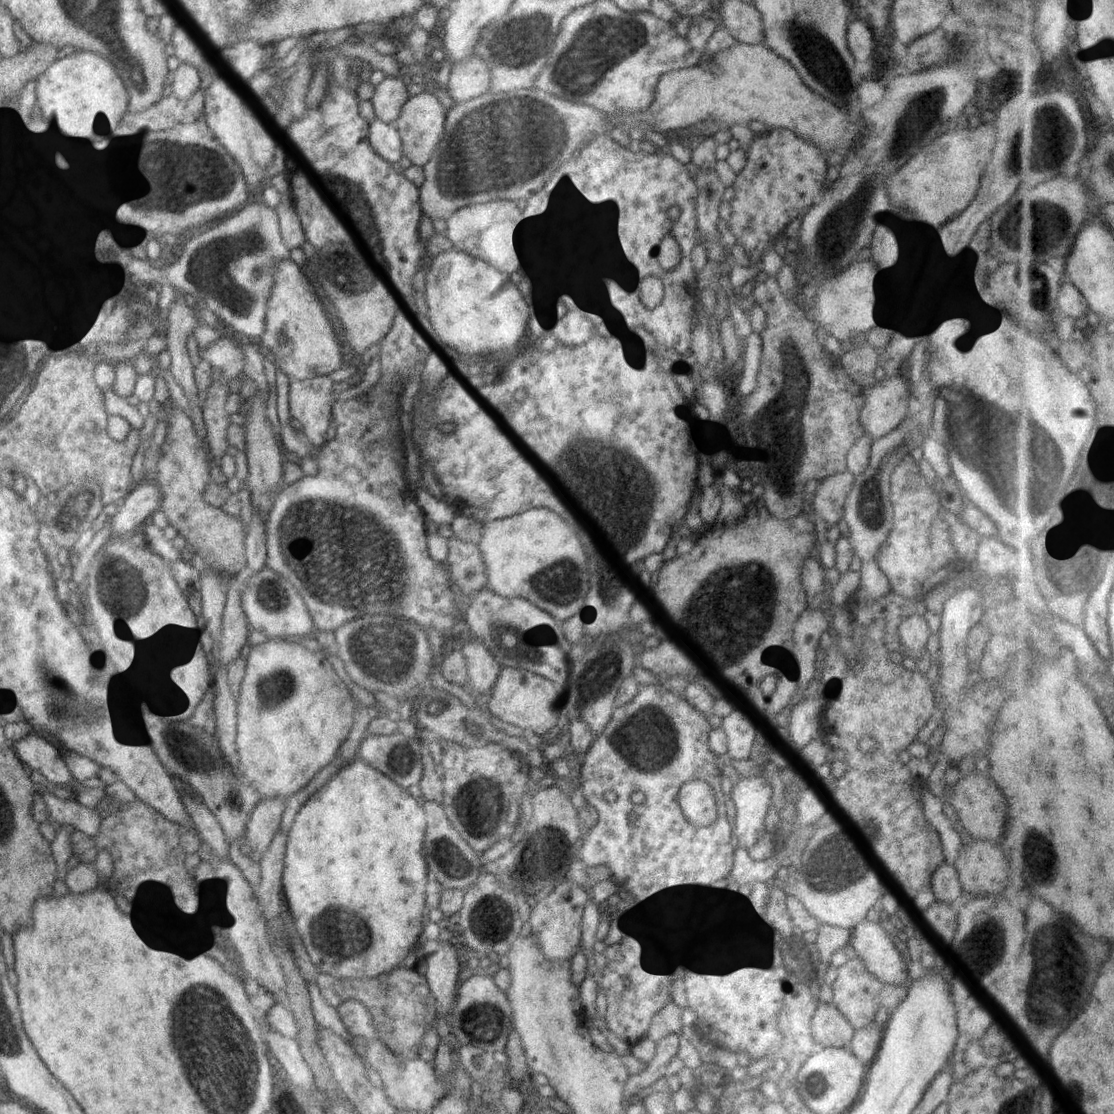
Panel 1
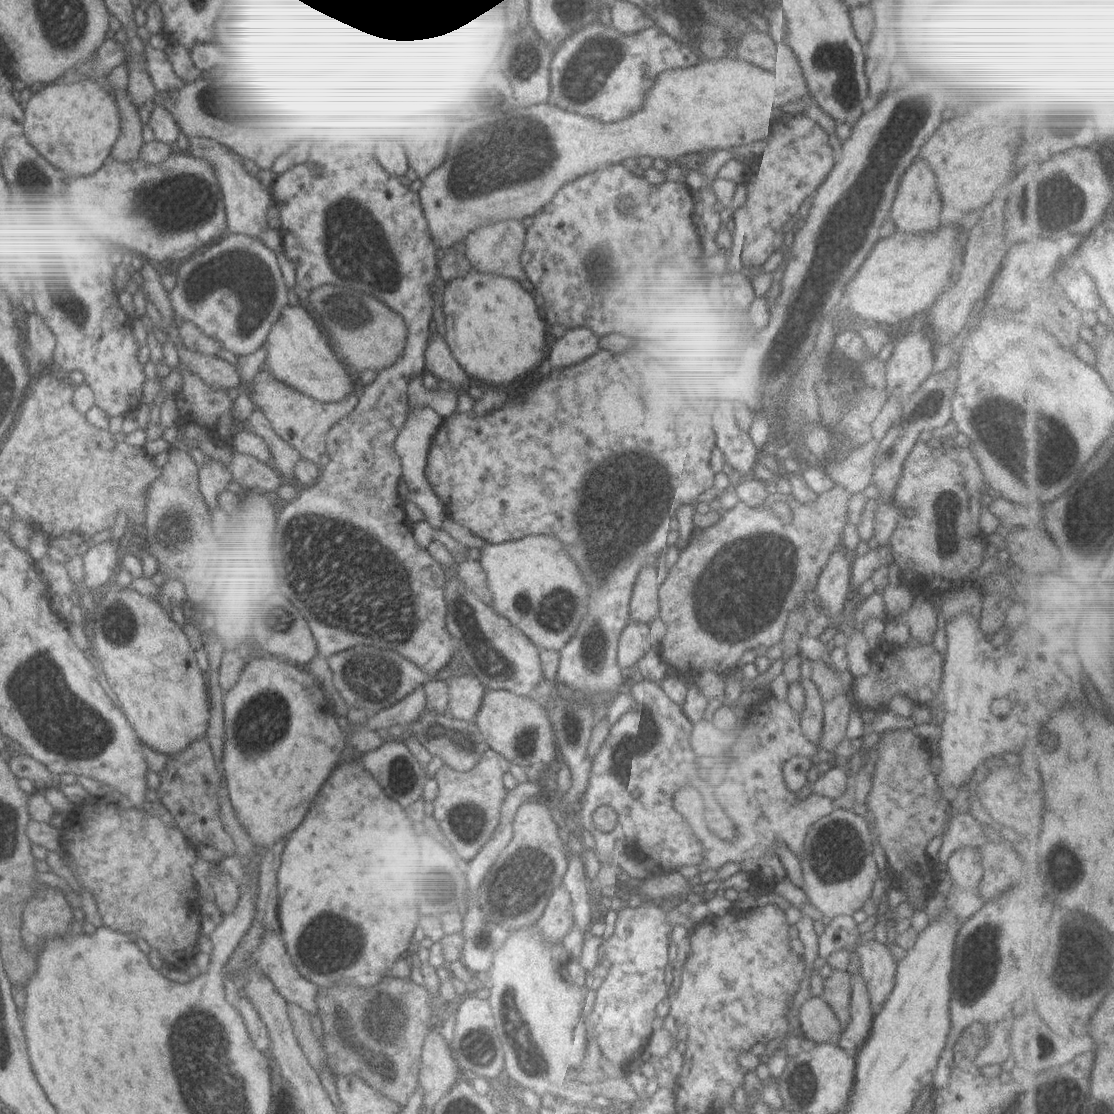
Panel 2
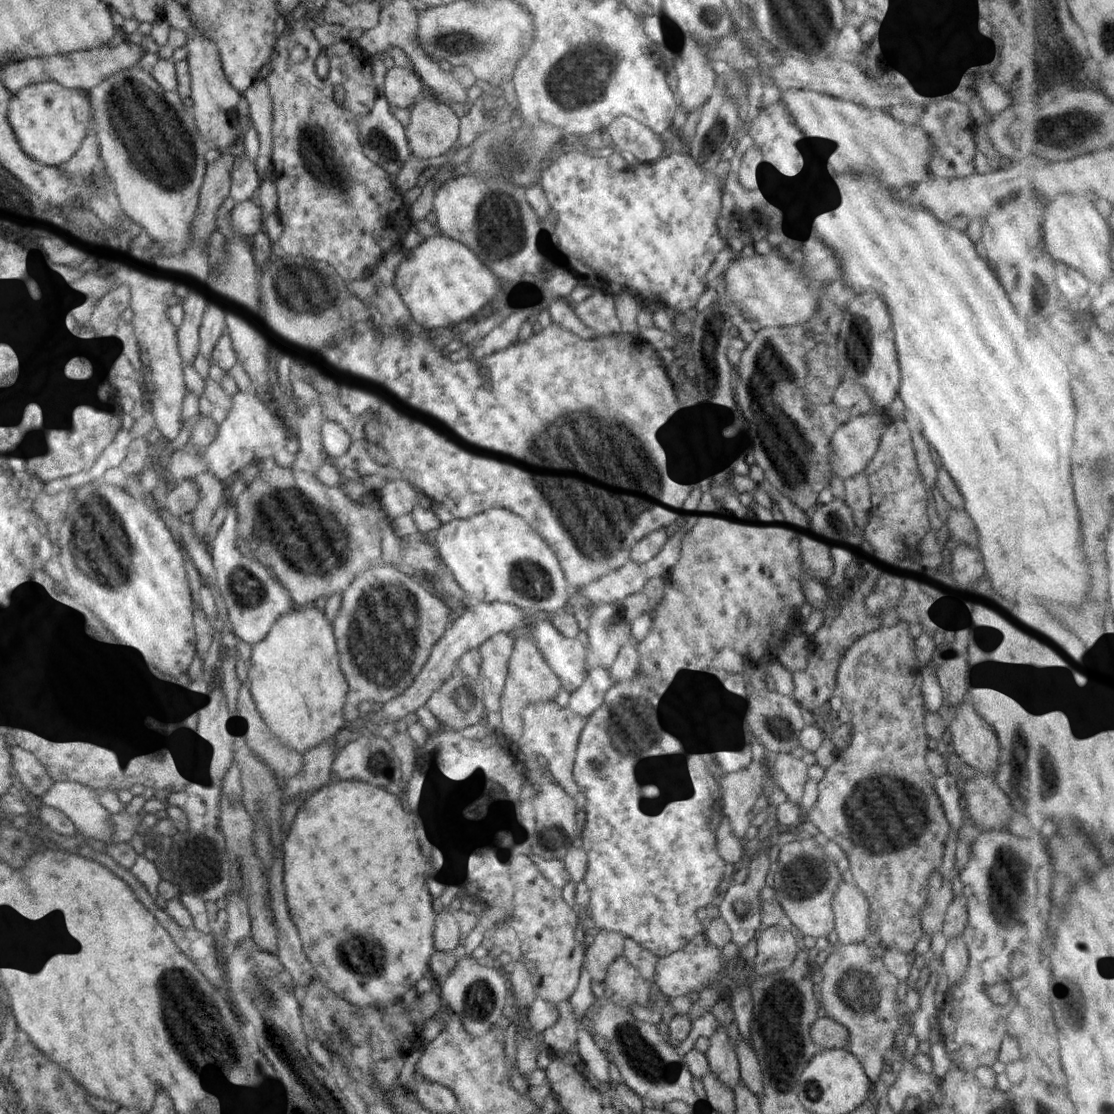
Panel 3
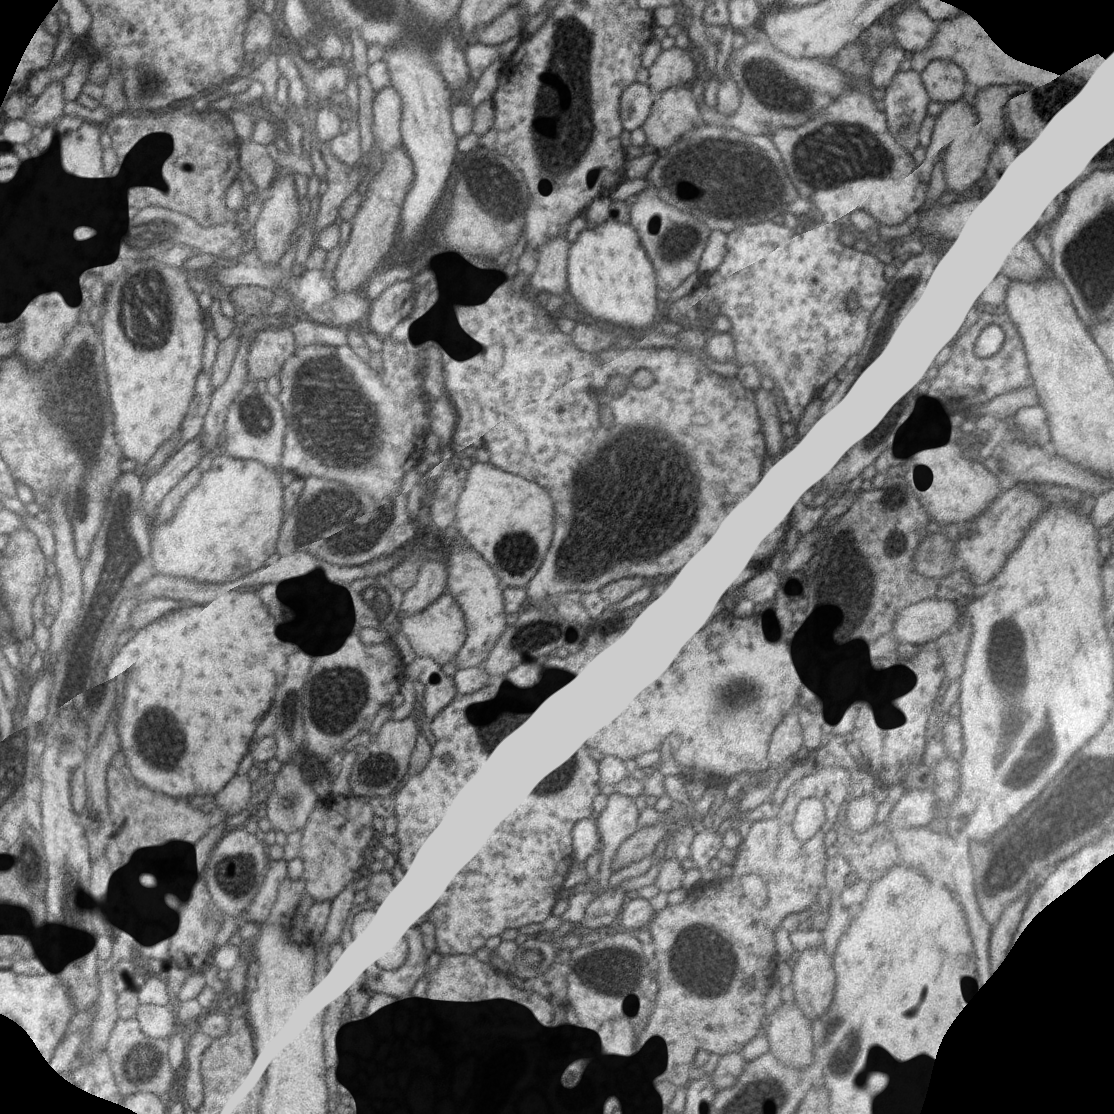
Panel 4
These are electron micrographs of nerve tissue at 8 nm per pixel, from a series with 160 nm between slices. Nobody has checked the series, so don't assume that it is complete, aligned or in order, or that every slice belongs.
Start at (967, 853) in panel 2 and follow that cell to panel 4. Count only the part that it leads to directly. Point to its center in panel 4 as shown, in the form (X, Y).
(700, 1093)

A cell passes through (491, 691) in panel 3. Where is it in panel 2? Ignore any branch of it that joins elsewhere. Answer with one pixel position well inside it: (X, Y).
(466, 695)

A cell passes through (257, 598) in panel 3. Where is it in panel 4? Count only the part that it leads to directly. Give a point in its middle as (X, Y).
(254, 427)

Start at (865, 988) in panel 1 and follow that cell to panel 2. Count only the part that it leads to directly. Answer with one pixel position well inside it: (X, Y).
(836, 988)

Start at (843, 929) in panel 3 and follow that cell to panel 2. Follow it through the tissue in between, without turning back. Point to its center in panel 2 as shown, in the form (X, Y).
(878, 969)

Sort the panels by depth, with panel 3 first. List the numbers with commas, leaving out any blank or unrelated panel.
3, 4, 1, 2

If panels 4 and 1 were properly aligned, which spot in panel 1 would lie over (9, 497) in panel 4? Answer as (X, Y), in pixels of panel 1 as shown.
(101, 801)

